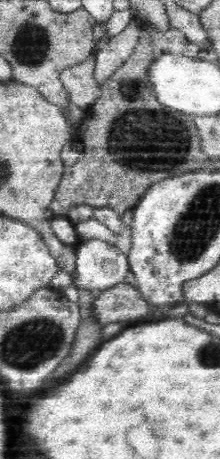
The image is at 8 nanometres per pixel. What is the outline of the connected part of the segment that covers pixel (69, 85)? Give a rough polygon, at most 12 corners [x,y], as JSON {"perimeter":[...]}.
{"perimeter":[[95,55],[59,76],[71,103],[90,110],[102,94]]}

